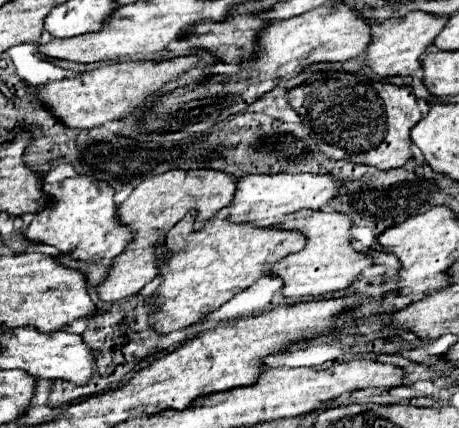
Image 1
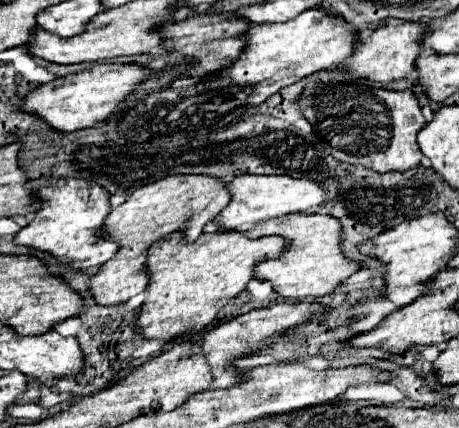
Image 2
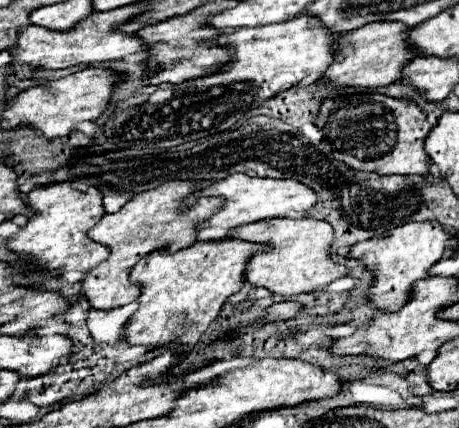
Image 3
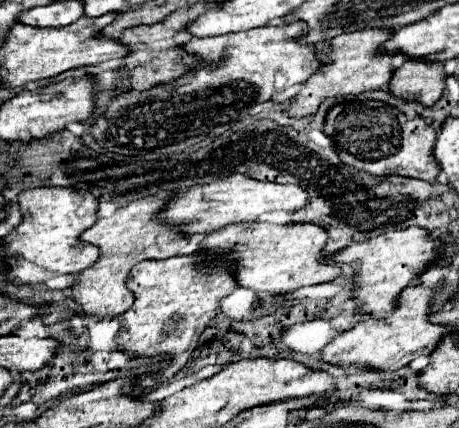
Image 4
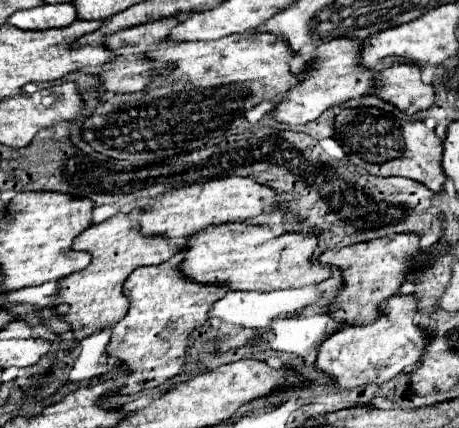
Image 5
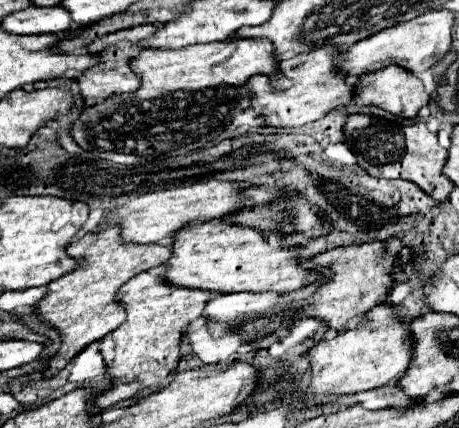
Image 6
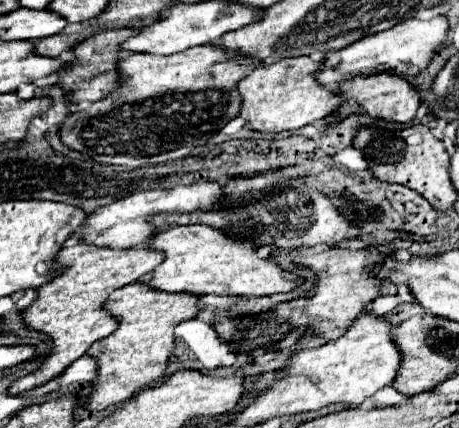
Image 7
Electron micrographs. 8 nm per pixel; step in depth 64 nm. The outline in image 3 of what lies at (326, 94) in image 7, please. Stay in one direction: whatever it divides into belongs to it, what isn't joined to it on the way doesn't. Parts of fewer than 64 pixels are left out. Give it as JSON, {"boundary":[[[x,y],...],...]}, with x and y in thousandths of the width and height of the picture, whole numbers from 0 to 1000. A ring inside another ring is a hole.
{"boundary":[[[810,51],[732,84],[728,140],[693,192],[715,192],[732,206],[824,206],[867,192],[880,145],[889,145],[893,131],[893,112],[880,103],[880,75],[889,75],[889,65],[871,51]]]}

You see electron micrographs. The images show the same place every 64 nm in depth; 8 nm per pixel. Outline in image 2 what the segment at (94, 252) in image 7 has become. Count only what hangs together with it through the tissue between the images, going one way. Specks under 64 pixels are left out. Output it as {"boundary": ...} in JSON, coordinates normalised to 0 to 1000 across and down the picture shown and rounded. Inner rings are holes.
{"boundary":[[[362,411],[327,435],[301,439],[266,481],[248,486],[222,528],[222,547],[257,570],[257,593],[227,612],[196,650],[192,673],[205,706],[214,715],[248,715],[305,687],[322,668],[322,645],[314,645],[314,598],[322,579],[388,537],[405,547],[405,565],[423,565],[449,519],[497,481],[497,449],[488,449],[479,430],[488,425],[458,411]]]}

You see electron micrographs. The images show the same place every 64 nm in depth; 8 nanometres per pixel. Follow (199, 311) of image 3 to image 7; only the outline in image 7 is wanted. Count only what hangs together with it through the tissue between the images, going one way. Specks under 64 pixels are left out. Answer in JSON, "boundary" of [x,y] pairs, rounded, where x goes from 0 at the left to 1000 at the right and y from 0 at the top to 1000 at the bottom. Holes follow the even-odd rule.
{"boundary":[[[305,659],[244,682],[227,706],[227,724],[257,748],[257,766],[240,785],[200,804],[187,822],[209,841],[214,869],[200,888],[200,916],[183,949],[196,963],[227,958],[288,930],[301,907],[340,893],[366,855],[366,836],[379,813],[379,766],[397,748],[427,738],[427,706],[427,692],[401,692],[397,682],[331,682],[331,673],[314,673]]]}

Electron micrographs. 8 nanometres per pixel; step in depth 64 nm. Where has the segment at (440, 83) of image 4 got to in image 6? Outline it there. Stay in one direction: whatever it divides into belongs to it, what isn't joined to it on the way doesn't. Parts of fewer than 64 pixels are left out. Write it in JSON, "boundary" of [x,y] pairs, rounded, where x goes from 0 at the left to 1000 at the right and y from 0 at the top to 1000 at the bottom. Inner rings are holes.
{"boundary":[[[845,154],[810,173],[789,173],[776,192],[776,224],[793,248],[824,248],[871,276],[902,276],[911,257],[937,238],[937,224],[928,220],[915,187],[902,182],[898,168],[880,168],[880,159],[863,154]]]}

